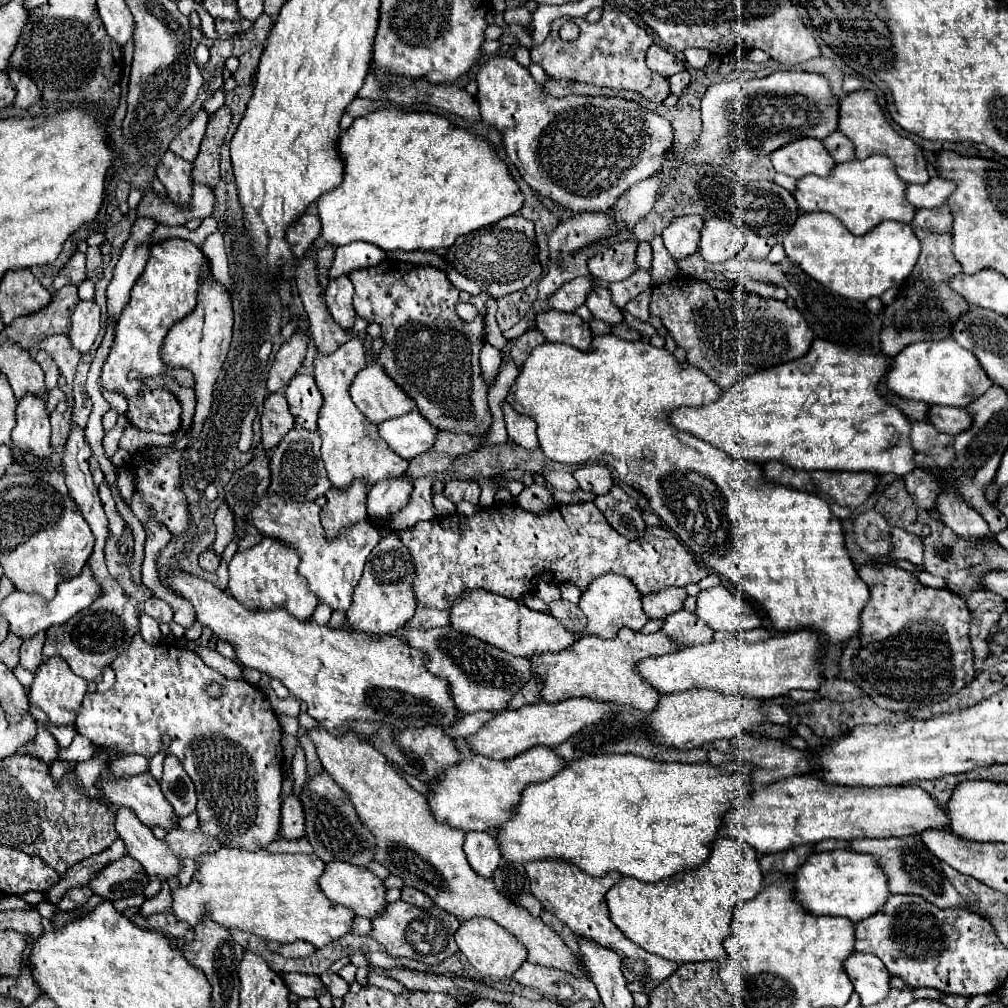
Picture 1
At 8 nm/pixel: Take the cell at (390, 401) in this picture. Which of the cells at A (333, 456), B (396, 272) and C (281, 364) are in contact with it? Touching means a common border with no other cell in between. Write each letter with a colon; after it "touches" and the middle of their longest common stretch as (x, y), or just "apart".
A: touches (354, 402)
B: touches (396, 383)
C: apart

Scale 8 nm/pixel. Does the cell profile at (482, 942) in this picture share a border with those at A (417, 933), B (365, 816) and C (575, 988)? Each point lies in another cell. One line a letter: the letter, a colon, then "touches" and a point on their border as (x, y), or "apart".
A: touches (454, 936)
B: touches (503, 928)
C: touches (518, 968)

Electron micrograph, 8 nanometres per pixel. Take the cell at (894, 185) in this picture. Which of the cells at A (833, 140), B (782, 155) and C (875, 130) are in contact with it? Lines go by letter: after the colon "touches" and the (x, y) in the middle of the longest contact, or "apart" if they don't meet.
A: touches (845, 161)
B: touches (816, 174)
C: touches (890, 161)

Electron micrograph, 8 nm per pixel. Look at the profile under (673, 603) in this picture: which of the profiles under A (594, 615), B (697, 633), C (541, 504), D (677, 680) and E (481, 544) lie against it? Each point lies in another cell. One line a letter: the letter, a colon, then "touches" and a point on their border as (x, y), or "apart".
A: touches (643, 609)
B: touches (672, 612)
C: apart
D: apart
E: touches (662, 590)

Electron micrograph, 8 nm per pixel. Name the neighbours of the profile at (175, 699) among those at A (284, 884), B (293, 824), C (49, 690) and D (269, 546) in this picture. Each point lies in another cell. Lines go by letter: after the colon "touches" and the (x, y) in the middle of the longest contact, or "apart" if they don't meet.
A: touches (243, 849)
B: touches (280, 820)
C: touches (79, 707)
D: apart

